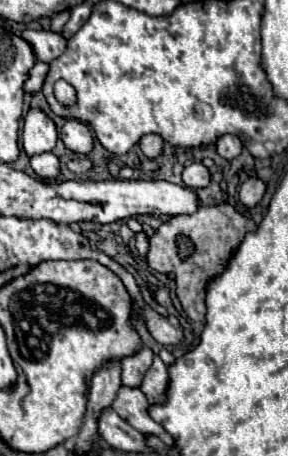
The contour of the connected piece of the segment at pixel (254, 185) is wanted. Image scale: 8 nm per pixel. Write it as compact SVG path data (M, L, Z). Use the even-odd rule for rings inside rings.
M249 177L239 189L239 199L247 209L257 207L263 195L265 195L265 185L261 179L255 179L255 177Z

